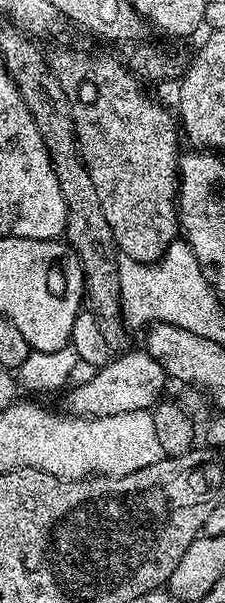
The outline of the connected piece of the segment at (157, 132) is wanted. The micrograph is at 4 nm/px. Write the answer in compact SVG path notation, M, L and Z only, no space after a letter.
M63 54L54 59L53 69L71 105L79 154L97 190L97 200L101 200L101 212L105 212L105 220L109 220L118 253L138 262L159 261L181 234L177 209L181 134L172 111L170 114L167 111L170 109L152 95L151 99L143 91L144 83L120 59L118 62L107 54Z

